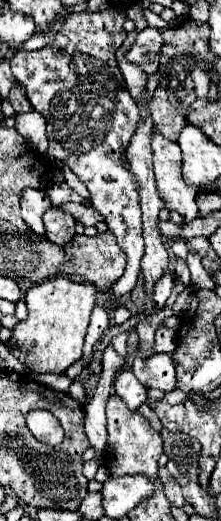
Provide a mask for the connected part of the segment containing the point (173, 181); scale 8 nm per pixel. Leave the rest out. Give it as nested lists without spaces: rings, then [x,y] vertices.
[[[153,134],[153,168],[157,178],[157,190],[169,210],[183,216],[183,222],[191,222],[199,216],[197,196],[199,188],[191,188],[181,176],[181,150],[179,144],[169,142],[161,134]]]

